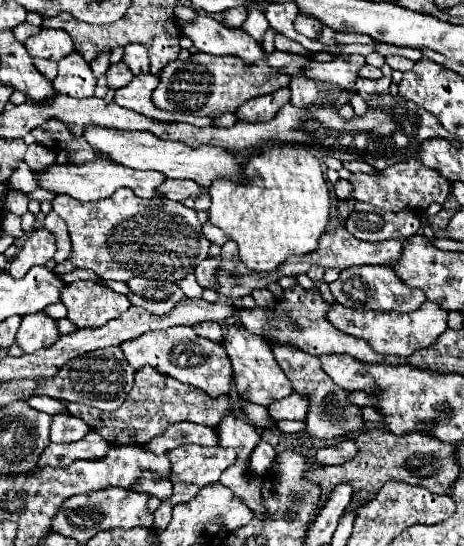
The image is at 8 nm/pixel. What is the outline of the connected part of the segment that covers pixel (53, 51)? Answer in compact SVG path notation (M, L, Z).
M42 28L38 34L30 36L24 42L24 46L32 58L46 58L54 62L74 52L70 34L66 30L52 30L52 28Z

